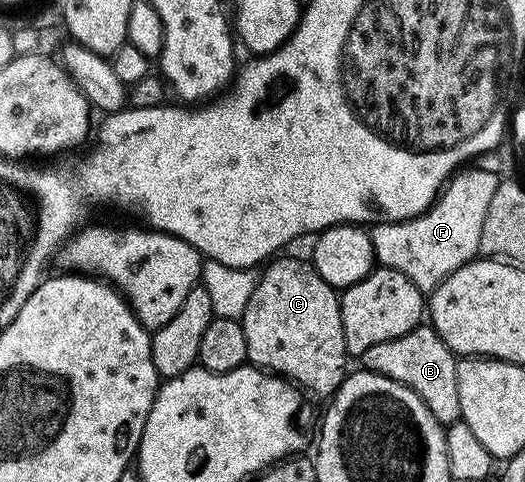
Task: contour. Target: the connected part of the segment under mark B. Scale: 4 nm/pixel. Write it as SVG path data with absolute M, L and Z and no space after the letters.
M421 323L411 329L406 335L398 339L390 339L386 343L378 343L370 347L358 358L359 364L367 372L381 373L414 391L426 407L430 407L430 415L438 419L438 423L445 427L460 420L462 403L458 400L458 371L455 353L442 343L438 331L434 331L431 324Z

